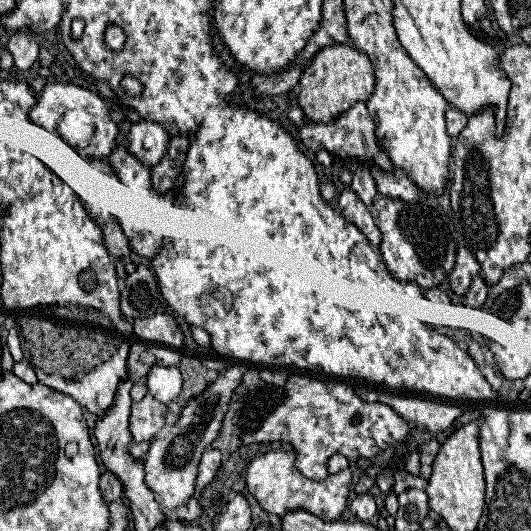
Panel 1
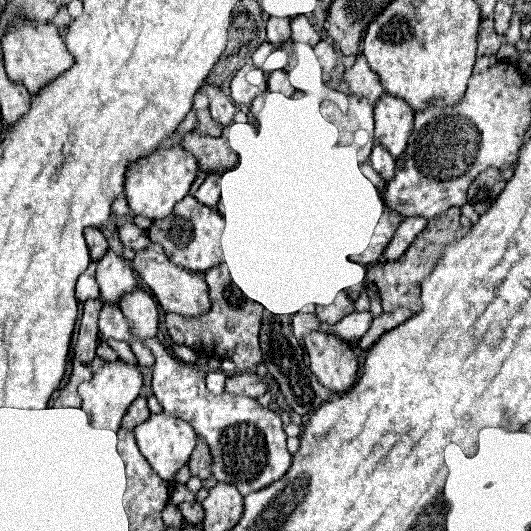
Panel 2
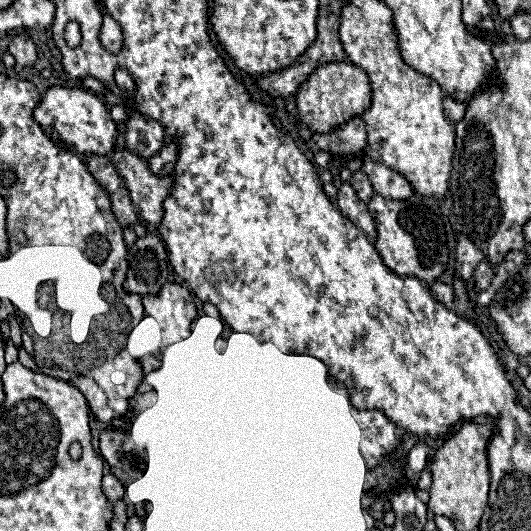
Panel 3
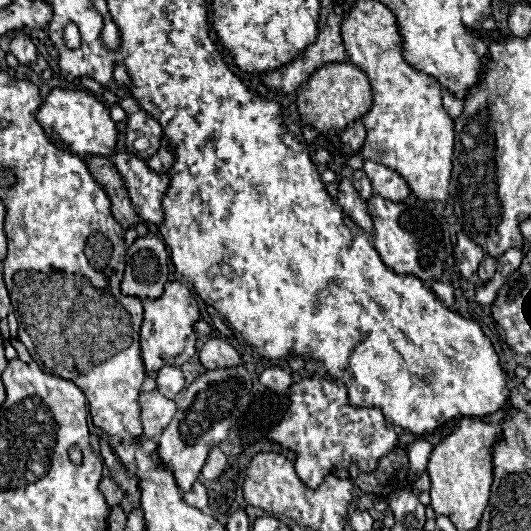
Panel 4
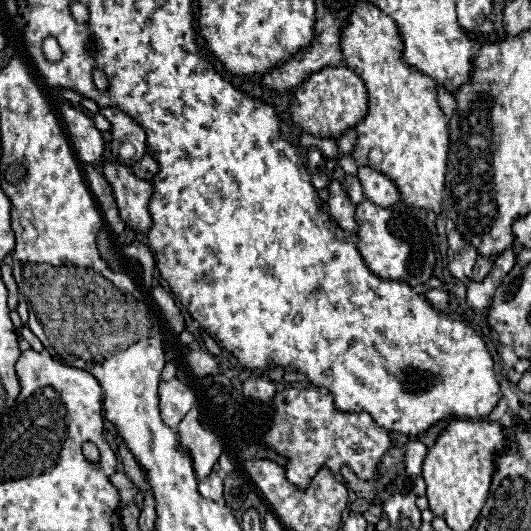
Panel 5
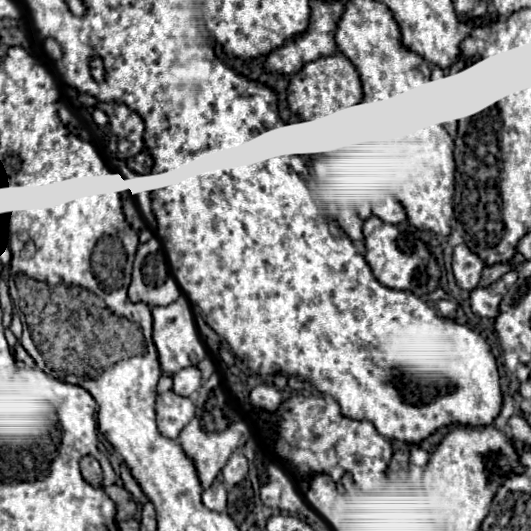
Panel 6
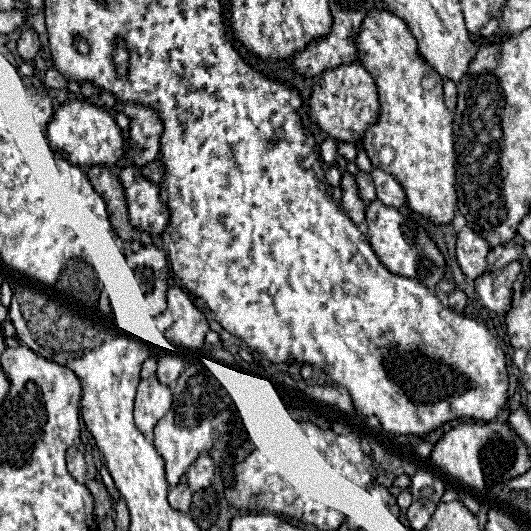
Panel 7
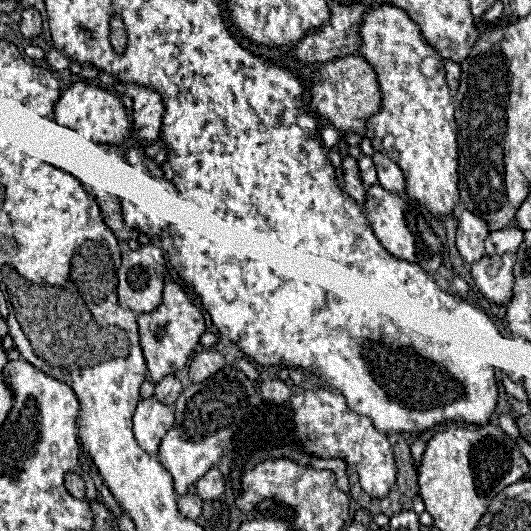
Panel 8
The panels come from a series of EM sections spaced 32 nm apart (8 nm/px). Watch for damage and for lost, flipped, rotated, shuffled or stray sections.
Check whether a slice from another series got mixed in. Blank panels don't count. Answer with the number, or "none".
2

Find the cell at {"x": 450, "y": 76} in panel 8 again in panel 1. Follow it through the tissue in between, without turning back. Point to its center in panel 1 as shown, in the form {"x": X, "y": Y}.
{"x": 456, "y": 121}

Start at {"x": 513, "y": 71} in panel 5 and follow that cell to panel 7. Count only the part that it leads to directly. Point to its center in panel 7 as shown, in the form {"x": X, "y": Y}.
{"x": 507, "y": 115}

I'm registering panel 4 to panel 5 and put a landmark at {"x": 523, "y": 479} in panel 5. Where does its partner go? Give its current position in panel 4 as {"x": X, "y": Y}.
{"x": 526, "y": 477}

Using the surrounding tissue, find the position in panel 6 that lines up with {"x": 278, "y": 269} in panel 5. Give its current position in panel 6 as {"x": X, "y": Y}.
{"x": 286, "y": 277}

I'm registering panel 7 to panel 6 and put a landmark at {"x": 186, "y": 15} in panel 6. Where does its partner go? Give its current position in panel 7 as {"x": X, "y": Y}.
{"x": 212, "y": 16}

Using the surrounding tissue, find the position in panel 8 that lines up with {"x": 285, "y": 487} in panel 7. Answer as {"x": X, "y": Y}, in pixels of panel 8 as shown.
{"x": 289, "y": 499}

